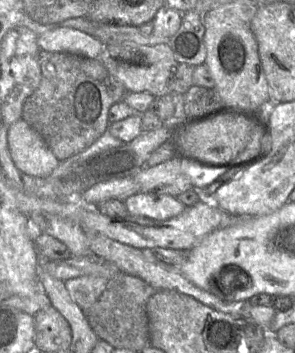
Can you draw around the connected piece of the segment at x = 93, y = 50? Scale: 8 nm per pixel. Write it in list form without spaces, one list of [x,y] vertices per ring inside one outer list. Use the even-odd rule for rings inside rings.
[[[57,27],[37,36],[39,48],[47,52],[61,52],[98,58],[104,46],[92,36],[74,28]]]

